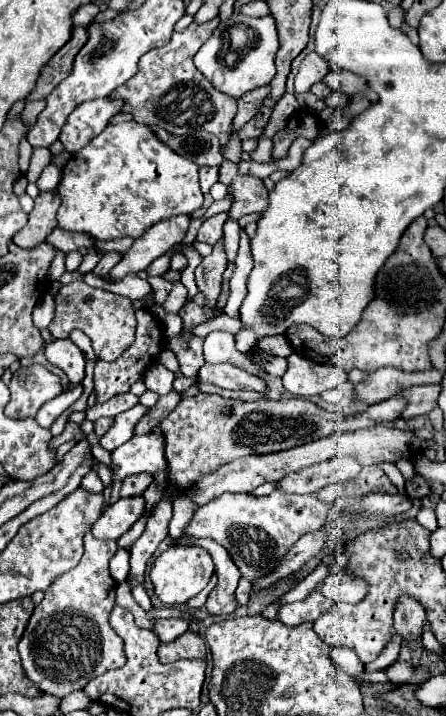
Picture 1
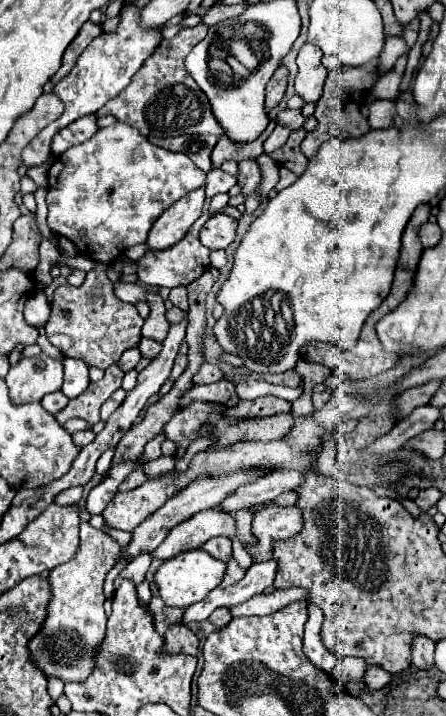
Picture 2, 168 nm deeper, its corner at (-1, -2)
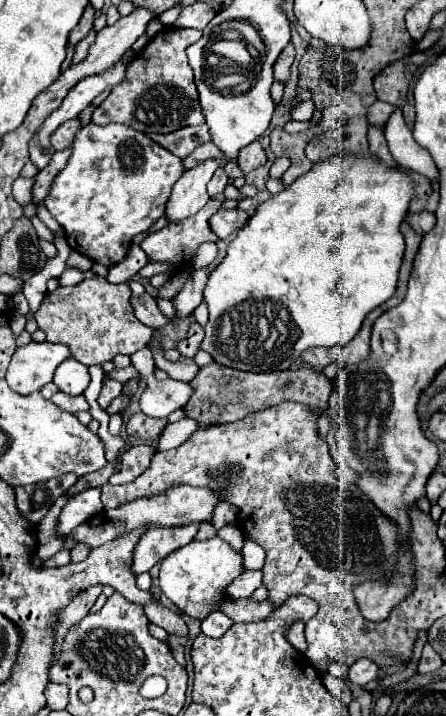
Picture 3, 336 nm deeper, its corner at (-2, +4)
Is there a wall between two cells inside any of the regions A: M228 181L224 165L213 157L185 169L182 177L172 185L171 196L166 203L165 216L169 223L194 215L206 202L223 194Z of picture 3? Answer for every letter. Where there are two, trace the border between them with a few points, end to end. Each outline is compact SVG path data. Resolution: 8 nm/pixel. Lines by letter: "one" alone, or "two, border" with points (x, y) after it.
A: two, border (223, 165), (213, 172), (207, 182), (206, 191), (211, 198)

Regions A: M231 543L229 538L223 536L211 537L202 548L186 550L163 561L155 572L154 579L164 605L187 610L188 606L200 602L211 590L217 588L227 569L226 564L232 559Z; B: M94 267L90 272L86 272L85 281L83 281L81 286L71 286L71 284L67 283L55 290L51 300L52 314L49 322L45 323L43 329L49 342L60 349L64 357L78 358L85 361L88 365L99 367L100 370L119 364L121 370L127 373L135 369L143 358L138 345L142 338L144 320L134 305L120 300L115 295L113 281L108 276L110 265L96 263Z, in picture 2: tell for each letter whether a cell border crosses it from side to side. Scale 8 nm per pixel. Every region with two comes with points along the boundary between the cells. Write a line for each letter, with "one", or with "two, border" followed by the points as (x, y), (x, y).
A: two, border (202, 546), (210, 555), (219, 559), (225, 565)
B: two, border (137, 347), (129, 347), (118, 358), (117, 363)

